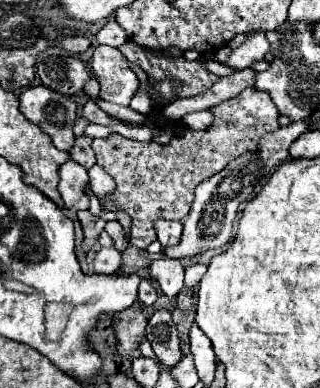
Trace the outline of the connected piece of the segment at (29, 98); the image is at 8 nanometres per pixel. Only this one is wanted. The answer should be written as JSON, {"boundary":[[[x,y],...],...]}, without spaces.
{"boundary":[[[45,85],[29,87],[19,95],[19,109],[31,123],[51,137],[57,149],[69,151],[73,147],[73,125],[77,119],[75,97],[55,93]]]}

